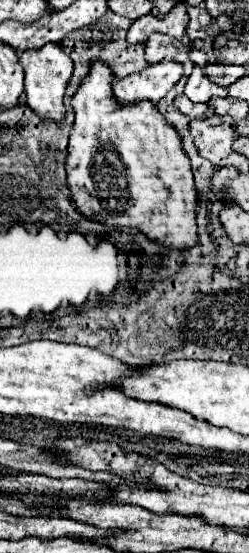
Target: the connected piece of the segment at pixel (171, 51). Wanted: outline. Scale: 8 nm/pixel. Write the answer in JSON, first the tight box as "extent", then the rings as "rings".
{"extent":[146,33,192,63],"rings":[[[152,33],[146,41],[146,61],[148,63],[160,63],[160,61],[176,57],[180,51],[190,49],[190,47],[192,47],[190,39],[176,41],[174,37],[168,37],[162,33]]]}

